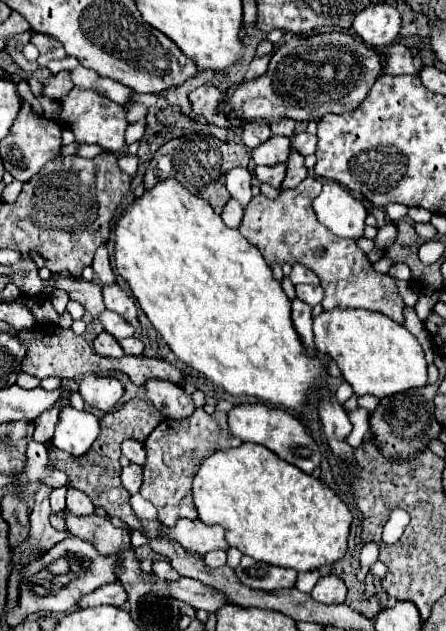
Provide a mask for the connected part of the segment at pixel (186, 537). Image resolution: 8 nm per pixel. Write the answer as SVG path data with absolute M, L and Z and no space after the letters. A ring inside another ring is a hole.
M180 519L176 527L164 527L162 537L178 541L188 553L206 555L208 551L222 549L228 551L228 543L224 539L224 529L220 525L204 525L202 521Z

